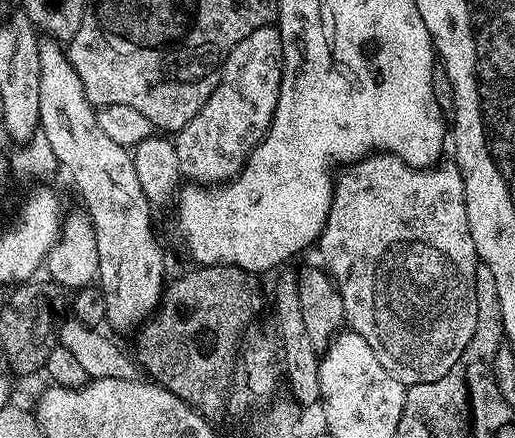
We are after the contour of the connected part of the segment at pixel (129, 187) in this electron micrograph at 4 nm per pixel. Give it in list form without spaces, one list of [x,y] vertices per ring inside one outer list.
[[[50,38],[40,39],[39,57],[39,128],[49,138],[60,165],[65,172],[67,168],[72,182],[79,187],[79,192],[87,203],[85,212],[95,228],[97,238],[97,284],[105,294],[107,324],[119,332],[130,333],[155,315],[168,279],[163,248],[155,237],[155,224],[151,221],[153,205],[149,198],[145,198],[145,190],[141,190],[134,155],[126,147],[113,142],[98,125],[97,109],[89,102],[77,70],[73,70],[67,61],[64,45]]]

